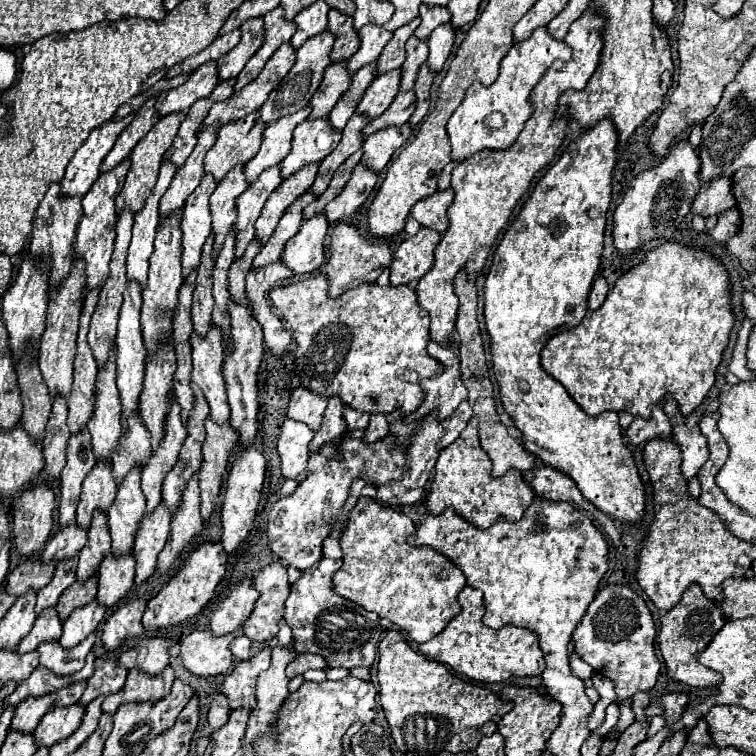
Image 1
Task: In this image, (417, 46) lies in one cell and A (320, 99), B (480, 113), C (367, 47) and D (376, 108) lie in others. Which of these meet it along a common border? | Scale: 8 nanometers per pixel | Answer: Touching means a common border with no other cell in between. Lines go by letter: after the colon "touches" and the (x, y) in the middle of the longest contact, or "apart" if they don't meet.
A: apart
B: apart
C: apart
D: touches (401, 78)

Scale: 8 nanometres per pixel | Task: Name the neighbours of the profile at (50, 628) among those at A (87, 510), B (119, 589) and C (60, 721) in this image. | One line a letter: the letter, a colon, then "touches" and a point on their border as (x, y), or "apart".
A: apart
B: apart
C: apart

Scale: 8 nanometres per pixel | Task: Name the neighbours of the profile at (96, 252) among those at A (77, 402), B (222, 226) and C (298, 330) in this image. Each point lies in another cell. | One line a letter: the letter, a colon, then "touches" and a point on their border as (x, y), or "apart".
A: touches (93, 286)
B: apart
C: apart

